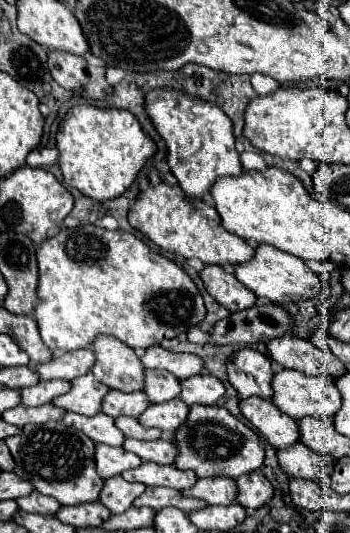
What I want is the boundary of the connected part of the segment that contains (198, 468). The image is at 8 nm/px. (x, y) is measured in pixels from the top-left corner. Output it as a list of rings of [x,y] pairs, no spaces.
[[[191,407],[187,423],[175,433],[175,441],[179,443],[179,457],[175,467],[191,469],[199,477],[241,477],[245,473],[257,471],[263,465],[265,451],[259,443],[259,437],[243,425],[235,415],[231,415],[225,407]]]

